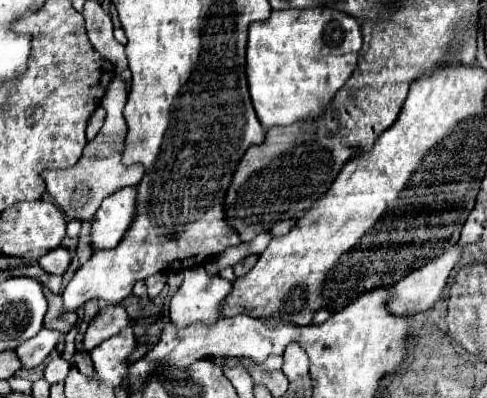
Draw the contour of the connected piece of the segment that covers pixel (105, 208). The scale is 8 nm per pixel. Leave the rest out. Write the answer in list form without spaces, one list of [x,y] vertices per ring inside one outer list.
[[[125,186],[105,198],[95,216],[99,222],[93,220],[91,246],[95,250],[117,246],[137,216],[137,186]]]

